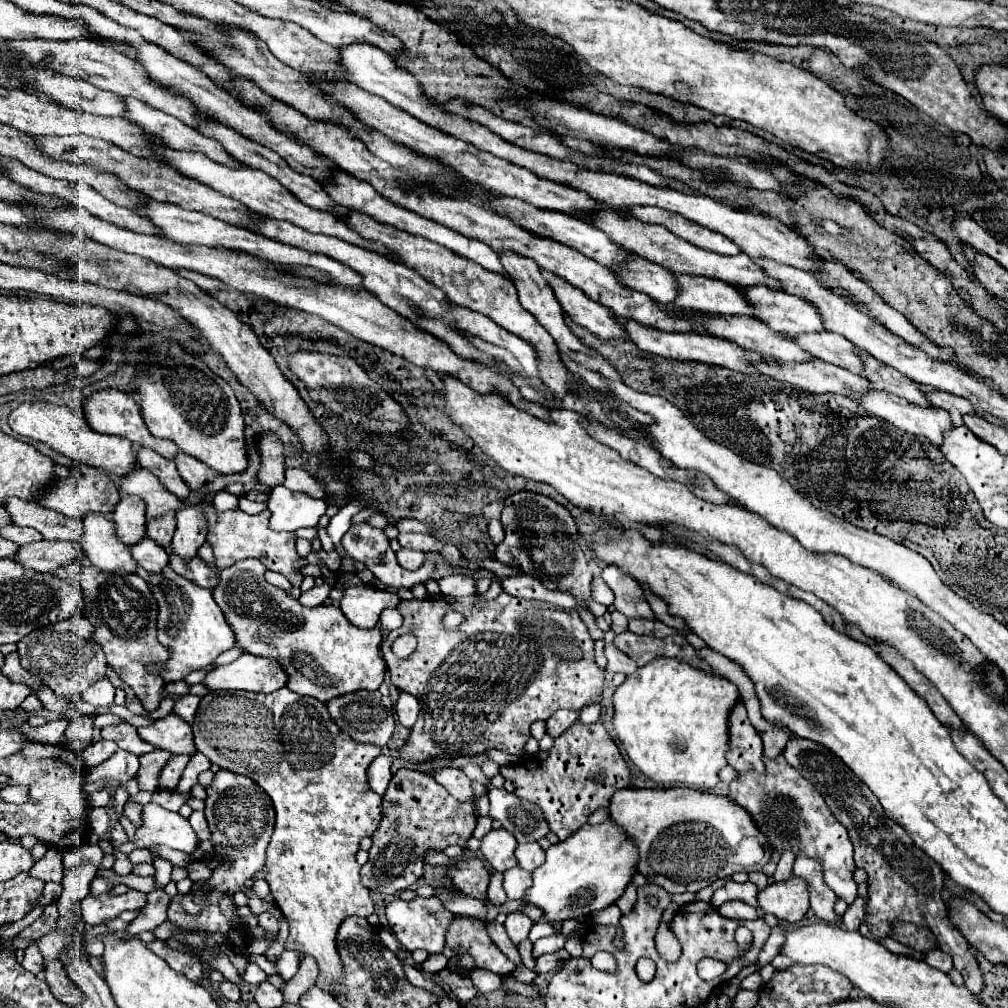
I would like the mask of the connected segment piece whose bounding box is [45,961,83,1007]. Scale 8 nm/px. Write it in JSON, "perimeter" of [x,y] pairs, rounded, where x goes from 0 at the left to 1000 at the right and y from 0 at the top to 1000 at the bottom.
{"perimeter":[[[59,953],[47,955],[45,959],[45,973],[51,981],[51,985],[64,997],[68,999],[80,999],[82,995],[82,985],[80,981],[68,971],[68,967],[64,965],[63,957]]]}

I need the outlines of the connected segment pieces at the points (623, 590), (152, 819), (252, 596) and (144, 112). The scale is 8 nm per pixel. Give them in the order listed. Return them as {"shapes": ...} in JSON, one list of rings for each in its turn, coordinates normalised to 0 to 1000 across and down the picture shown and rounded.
{"shapes":[[[[600,561],[596,566],[598,576],[606,582],[610,588],[610,604],[622,612],[632,612],[632,614],[650,614],[644,598],[640,596],[638,584],[634,578],[622,568],[618,568],[610,561]]],[[[154,797],[142,801],[142,820],[134,826],[134,833],[118,837],[108,832],[112,844],[129,847],[134,842],[146,842],[148,838],[166,838],[184,846],[193,846],[197,842],[197,830],[191,826],[186,813],[178,807],[166,805]]],[[[241,555],[219,566],[219,576],[211,584],[211,594],[233,626],[235,640],[243,648],[271,652],[287,668],[285,682],[297,689],[313,691],[320,697],[350,686],[374,686],[382,672],[378,652],[378,624],[356,624],[340,612],[332,600],[305,604],[295,594],[283,590],[263,576],[263,563],[255,555]]],[[[128,96],[128,98],[124,98],[124,102],[126,102],[124,116],[128,120],[136,122],[138,126],[142,126],[146,132],[160,136],[170,148],[203,152],[209,160],[215,160],[217,164],[239,166],[239,162],[235,158],[227,156],[227,152],[223,152],[223,148],[219,148],[219,144],[215,144],[215,140],[195,132],[195,128],[186,126],[178,118],[174,118],[174,116],[138,100],[138,98]]]]}

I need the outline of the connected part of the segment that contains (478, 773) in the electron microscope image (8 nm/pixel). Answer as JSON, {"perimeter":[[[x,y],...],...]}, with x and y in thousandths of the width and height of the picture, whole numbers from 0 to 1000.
{"perimeter":[[[461,759],[459,765],[461,765],[461,769],[463,769],[467,775],[473,775],[473,777],[481,779],[481,785],[483,785],[483,781],[485,781],[485,773],[483,773],[481,767],[477,765],[477,761],[473,761],[473,759]]]}

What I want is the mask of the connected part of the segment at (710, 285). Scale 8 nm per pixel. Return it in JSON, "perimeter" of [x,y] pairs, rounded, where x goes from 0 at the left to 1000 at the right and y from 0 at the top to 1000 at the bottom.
{"perimeter":[[[672,273],[672,279],[676,279],[676,291],[672,293],[670,299],[672,305],[713,311],[713,313],[745,314],[747,309],[745,303],[737,297],[737,293],[729,285],[717,279],[691,273]]]}

